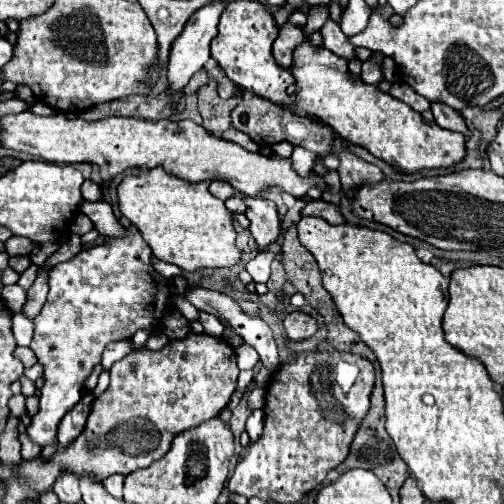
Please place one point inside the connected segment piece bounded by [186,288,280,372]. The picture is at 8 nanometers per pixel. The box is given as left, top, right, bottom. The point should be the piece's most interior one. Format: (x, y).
(252, 330)

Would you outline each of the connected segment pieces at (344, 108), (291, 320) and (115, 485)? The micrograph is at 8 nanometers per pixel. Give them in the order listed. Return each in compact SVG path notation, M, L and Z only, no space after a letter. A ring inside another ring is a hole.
M308 40L302 42L294 52L292 74L296 78L294 92L298 96L292 108L296 114L320 118L334 128L340 138L366 148L370 154L396 166L404 174L450 168L466 158L466 138L460 132L444 130L436 122L426 122L408 104L354 78L348 70L348 62L326 48L314 48Z
M298 310L298 312L290 312L284 318L284 328L288 332L288 338L304 340L304 338L312 336L318 330L318 322L310 314L304 314L304 312Z
M114 474L104 480L106 492L114 494L114 498L122 498L122 484L124 484L124 476L120 476L120 474Z

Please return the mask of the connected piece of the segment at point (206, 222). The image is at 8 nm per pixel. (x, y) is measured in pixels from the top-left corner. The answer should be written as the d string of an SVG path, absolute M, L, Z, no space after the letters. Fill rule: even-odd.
M162 168L126 176L118 186L120 212L136 226L142 238L152 246L158 260L176 264L182 270L196 272L202 268L230 268L240 262L232 216L224 202L208 192L208 182L182 182Z

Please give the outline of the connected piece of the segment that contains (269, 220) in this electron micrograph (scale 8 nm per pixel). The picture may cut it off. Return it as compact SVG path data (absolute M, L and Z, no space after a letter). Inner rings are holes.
M238 194L246 206L246 216L250 218L250 232L258 244L258 250L264 252L270 244L278 242L280 238L280 218L276 212L276 204L264 198L248 198L244 194Z

